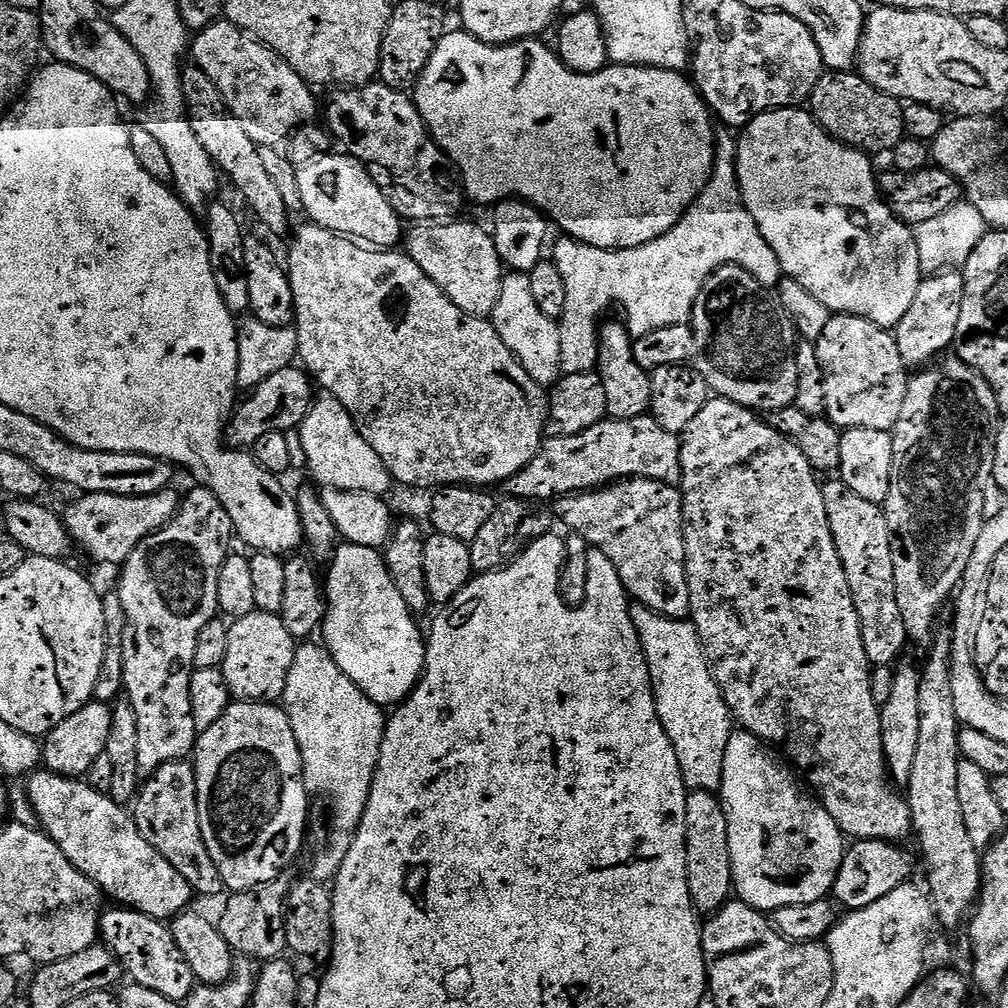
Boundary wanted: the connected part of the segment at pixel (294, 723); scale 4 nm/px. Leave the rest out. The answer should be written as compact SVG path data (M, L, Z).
M301 643L296 649L282 707L290 718L294 738L300 743L304 784L313 797L321 796L328 803L328 812L332 815L329 848L313 862L310 876L313 880L332 882L368 805L384 741L386 712L334 663L327 648L312 643Z

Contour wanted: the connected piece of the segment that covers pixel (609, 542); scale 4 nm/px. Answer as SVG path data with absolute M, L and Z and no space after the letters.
M634 476L630 480L617 480L616 483L608 485L606 488L596 488L592 492L576 492L573 496L562 496L555 501L554 512L557 517L564 519L564 524L572 532L577 532L586 543L595 551L606 554L606 558L610 558L610 562L614 566L614 570L618 570L618 578L622 582L622 586L628 592L629 597L635 603L642 604L649 608L652 612L656 612L659 616L669 616L672 620L685 619L690 613L690 586L686 578L686 566L684 559L686 558L686 546L684 545L684 503L680 497L679 487L671 484L663 484L661 480L647 480L641 476Z

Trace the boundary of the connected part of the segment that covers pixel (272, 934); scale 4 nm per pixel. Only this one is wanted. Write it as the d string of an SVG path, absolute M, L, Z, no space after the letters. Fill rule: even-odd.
M285 874L277 880L251 888L249 892L234 892L227 897L228 905L225 906L220 920L218 919L218 927L222 938L229 943L234 953L243 954L252 962L279 960L285 955L288 939L284 909L294 883L293 877L290 877L291 875Z

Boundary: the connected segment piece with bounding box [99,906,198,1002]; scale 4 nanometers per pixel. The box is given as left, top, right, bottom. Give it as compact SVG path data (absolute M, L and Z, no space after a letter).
M112 906L100 917L99 939L118 958L131 983L141 984L146 990L154 990L154 994L162 994L162 998L177 1002L186 1001L195 991L198 985L196 976L165 921L155 920L135 908Z

